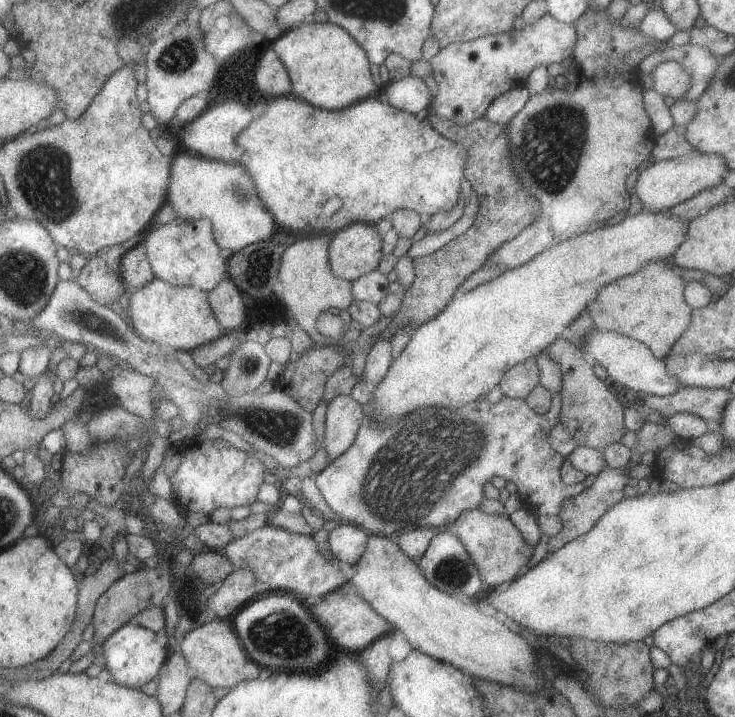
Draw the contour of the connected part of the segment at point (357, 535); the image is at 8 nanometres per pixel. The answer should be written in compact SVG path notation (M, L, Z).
M342 524L331 532L331 543L334 556L342 564L358 565L368 552L371 534L360 525Z

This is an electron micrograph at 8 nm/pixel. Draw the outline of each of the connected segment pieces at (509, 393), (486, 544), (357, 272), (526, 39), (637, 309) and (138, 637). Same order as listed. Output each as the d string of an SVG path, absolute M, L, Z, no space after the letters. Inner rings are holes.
M531 356L508 370L499 385L504 397L526 399L528 394L538 386L539 378L537 358Z
M478 508L469 510L450 524L449 529L462 539L488 589L497 588L502 582L512 582L520 576L520 568L526 566L533 555L534 547L528 545L510 517L504 513L493 515Z
M354 223L334 235L331 259L335 274L357 281L380 268L384 258L384 240L376 224Z
M546 13L521 31L486 35L445 46L429 63L438 84L432 112L453 120L458 126L484 117L490 103L507 90L518 88L535 67L563 63L572 59L577 32L572 23L561 23Z
M664 260L647 262L637 273L623 276L614 282L610 281L599 289L596 298L588 303L586 309L592 315L596 328L603 331L616 331L635 338L648 346L656 358L664 359L669 354L672 345L692 322L693 309L684 298L686 283L676 272L676 268L668 266Z
M136 622L123 626L107 640L103 656L104 664L113 672L116 682L137 689L143 689L156 680L162 672L162 666L169 661L168 648L160 644L158 633Z

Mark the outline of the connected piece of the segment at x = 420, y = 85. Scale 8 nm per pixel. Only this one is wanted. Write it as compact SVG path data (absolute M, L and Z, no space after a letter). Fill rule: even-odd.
M408 75L404 80L393 81L387 90L387 100L402 110L418 115L430 104L430 90L419 77Z

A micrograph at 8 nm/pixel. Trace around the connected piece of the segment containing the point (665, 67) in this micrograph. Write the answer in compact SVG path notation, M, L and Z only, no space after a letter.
M664 61L653 71L653 89L663 97L684 97L693 85L692 76L686 67L676 61Z

